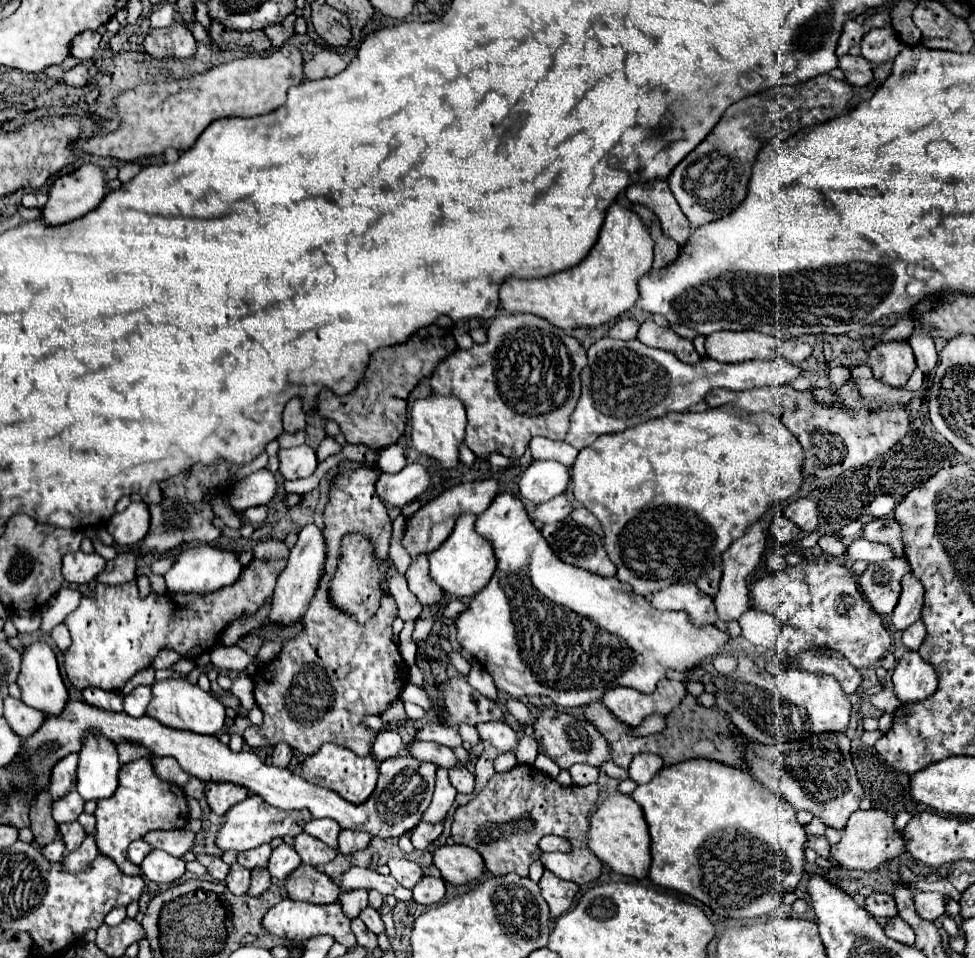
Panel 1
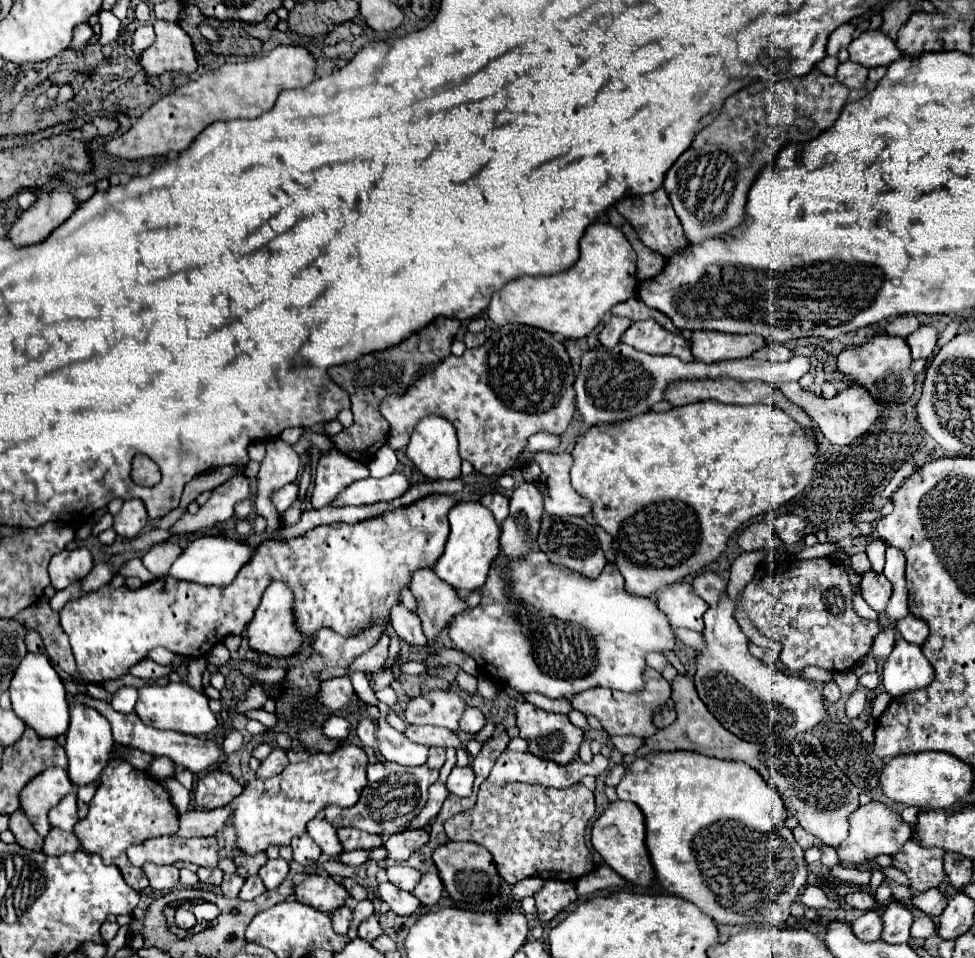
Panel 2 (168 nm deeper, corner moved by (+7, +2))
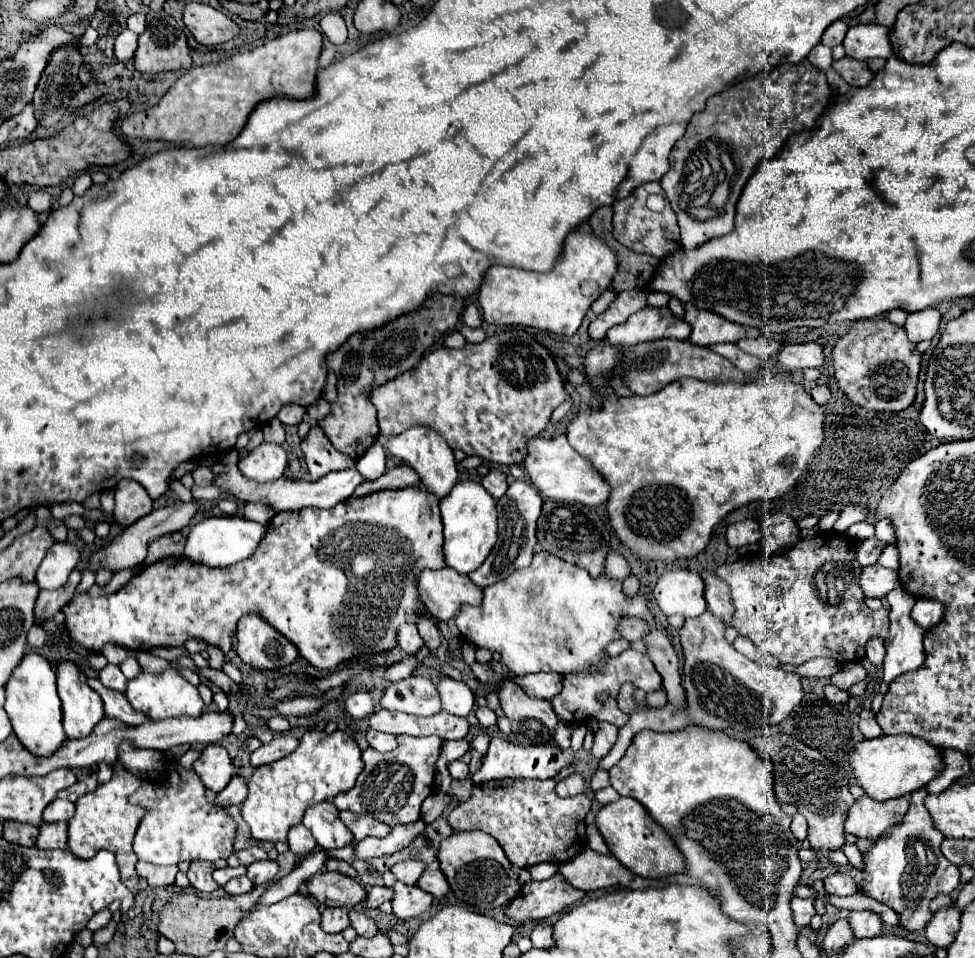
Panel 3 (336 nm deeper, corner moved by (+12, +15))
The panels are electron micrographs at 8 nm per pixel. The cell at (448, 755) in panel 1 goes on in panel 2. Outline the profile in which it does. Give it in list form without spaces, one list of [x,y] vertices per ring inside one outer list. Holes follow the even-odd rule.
[[[379,702],[377,706],[381,714],[378,718],[378,732],[376,732],[378,746],[376,748],[382,754],[382,758],[388,762],[402,764],[402,766],[424,764],[428,758],[428,748],[422,744],[414,744],[402,732],[396,732],[386,721],[390,707],[383,702]]]

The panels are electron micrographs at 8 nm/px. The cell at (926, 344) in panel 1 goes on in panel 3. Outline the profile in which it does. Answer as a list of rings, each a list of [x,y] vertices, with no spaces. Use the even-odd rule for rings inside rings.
[[[923,309],[911,313],[905,323],[909,341],[919,343],[923,339],[933,339],[933,335],[939,329],[939,321],[941,321],[941,313],[937,309]]]

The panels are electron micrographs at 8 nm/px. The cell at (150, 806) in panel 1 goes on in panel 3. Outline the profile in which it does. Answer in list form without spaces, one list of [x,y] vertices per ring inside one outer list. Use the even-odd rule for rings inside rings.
[[[117,761],[117,763],[113,763],[111,781],[99,785],[95,791],[91,791],[85,797],[81,797],[75,803],[77,805],[75,815],[67,821],[69,823],[69,849],[81,859],[91,859],[101,849],[107,849],[107,851],[115,853],[117,865],[119,865],[119,871],[121,871],[121,881],[133,893],[137,893],[137,891],[147,887],[147,881],[143,881],[143,877],[139,877],[137,871],[135,871],[137,855],[133,853],[133,847],[131,847],[133,835],[137,831],[137,825],[143,819],[143,815],[147,813],[147,809],[143,809],[141,805],[129,805],[131,793],[135,793],[141,785],[143,785],[143,779],[135,777],[133,773],[129,773],[121,765],[121,761]]]

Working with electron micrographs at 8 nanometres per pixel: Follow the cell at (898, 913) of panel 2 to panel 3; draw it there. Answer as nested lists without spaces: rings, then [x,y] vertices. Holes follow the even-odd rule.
[[[851,911],[849,921],[855,937],[875,937],[883,931],[883,919],[875,911]]]

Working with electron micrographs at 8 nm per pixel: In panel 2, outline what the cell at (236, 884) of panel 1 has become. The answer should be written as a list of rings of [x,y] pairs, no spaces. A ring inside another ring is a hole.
[[[224,874],[224,882],[222,882],[222,894],[226,896],[226,898],[236,898],[238,896],[238,892],[240,892],[240,888],[244,886],[244,878],[240,878],[238,874]]]

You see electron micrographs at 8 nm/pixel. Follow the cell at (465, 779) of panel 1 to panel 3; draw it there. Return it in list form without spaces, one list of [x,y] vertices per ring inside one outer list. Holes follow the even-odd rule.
[[[457,759],[457,761],[449,763],[449,773],[451,773],[453,779],[461,779],[463,781],[469,775],[469,765],[463,763],[461,759]]]

